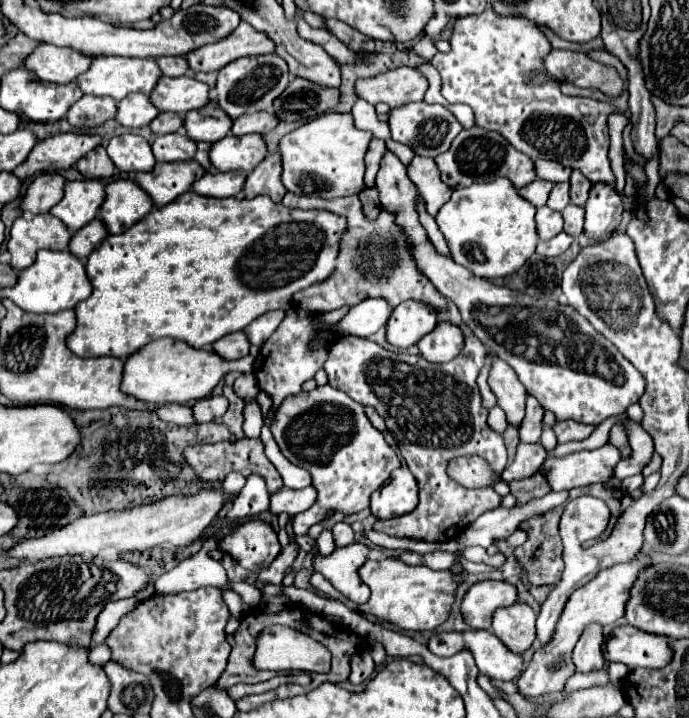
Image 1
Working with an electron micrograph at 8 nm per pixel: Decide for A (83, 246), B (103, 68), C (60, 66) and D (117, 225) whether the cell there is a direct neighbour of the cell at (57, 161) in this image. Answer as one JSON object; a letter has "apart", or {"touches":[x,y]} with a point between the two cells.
{"A":"apart","B":"apart","C":"apart","D":"apart"}

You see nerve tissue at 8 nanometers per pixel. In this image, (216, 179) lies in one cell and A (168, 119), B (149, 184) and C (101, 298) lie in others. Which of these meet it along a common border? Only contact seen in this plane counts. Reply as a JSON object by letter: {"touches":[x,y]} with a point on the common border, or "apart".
{"A":"apart","B":{"touches":[197,179]},"C":{"touches":[213,196]}}

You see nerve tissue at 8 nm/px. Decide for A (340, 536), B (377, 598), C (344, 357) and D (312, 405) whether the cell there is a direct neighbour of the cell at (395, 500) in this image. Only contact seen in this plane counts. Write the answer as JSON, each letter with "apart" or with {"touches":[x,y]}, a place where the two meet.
{"A":"apart","B":"apart","C":{"touches":[418,495]},"D":{"touches":[381,486]}}

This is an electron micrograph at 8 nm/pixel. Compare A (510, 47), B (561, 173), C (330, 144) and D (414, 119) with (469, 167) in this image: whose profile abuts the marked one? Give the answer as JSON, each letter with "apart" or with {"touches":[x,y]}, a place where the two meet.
{"A":{"touches":[507,141]},"B":{"touches":[535,170]},"C":"apart","D":{"touches":[451,143]}}

